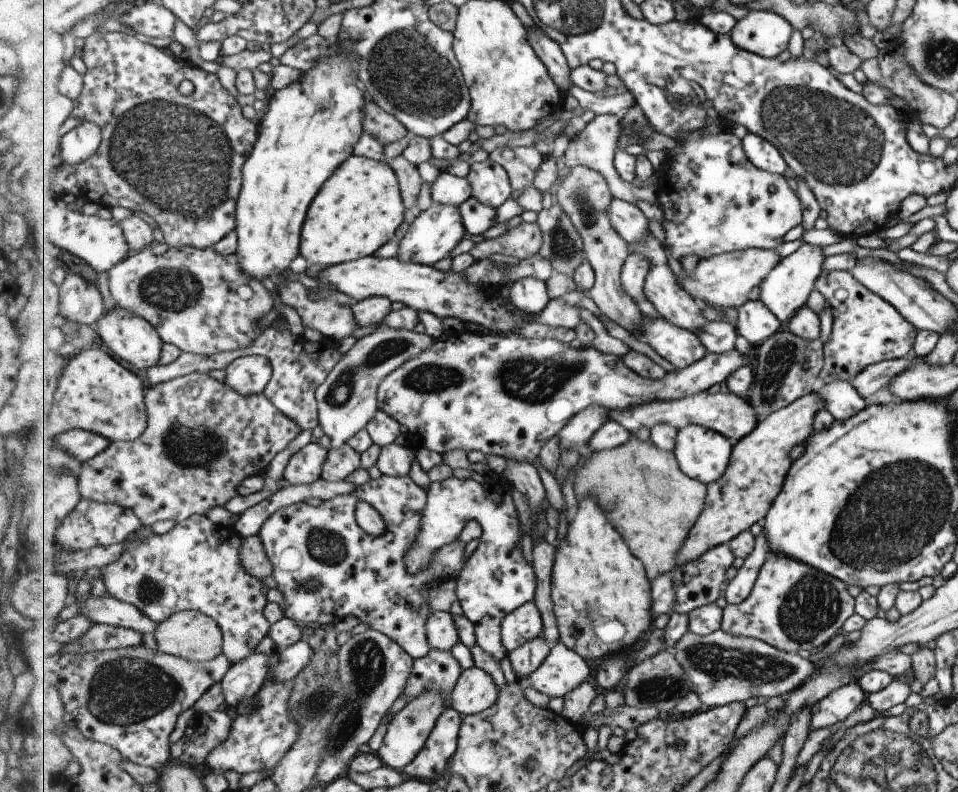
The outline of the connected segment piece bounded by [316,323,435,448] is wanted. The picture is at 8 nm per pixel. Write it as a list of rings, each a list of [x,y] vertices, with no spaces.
[[[387,324],[379,325],[371,334],[359,339],[343,360],[329,374],[321,387],[317,388],[319,424],[324,434],[330,438],[332,448],[341,448],[357,436],[379,412],[378,392],[383,380],[411,358],[433,346],[429,334],[415,334],[411,330],[393,330]]]

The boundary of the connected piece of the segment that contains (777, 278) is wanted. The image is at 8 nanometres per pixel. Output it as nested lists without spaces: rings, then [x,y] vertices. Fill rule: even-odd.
[[[802,243],[800,249],[783,258],[769,276],[761,282],[761,302],[765,304],[782,323],[788,323],[791,318],[805,305],[809,292],[821,276],[821,264],[825,256],[821,254],[824,248]]]

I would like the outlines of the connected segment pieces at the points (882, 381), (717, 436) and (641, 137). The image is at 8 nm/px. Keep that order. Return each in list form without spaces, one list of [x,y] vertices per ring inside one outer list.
[[[910,353],[904,358],[890,359],[869,365],[849,384],[861,399],[867,398],[867,396],[871,396],[872,393],[889,384],[891,378],[905,372],[909,368],[909,364],[913,362],[913,358],[917,358],[917,356]]]
[[[693,424],[678,432],[674,454],[687,476],[709,486],[728,471],[733,450],[727,436]]]
[[[637,104],[621,116],[621,128],[623,134],[619,140],[619,151],[623,151],[629,145],[644,145],[647,138],[655,134],[655,128],[643,112],[643,108]]]

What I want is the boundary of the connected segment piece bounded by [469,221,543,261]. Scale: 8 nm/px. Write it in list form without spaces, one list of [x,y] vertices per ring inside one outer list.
[[[522,222],[517,227],[509,230],[505,235],[497,239],[485,239],[480,244],[474,244],[470,250],[470,254],[477,260],[489,258],[493,254],[502,254],[503,256],[512,256],[519,261],[523,261],[527,258],[537,255],[541,251],[543,246],[543,232],[539,227],[538,222],[527,223]]]

